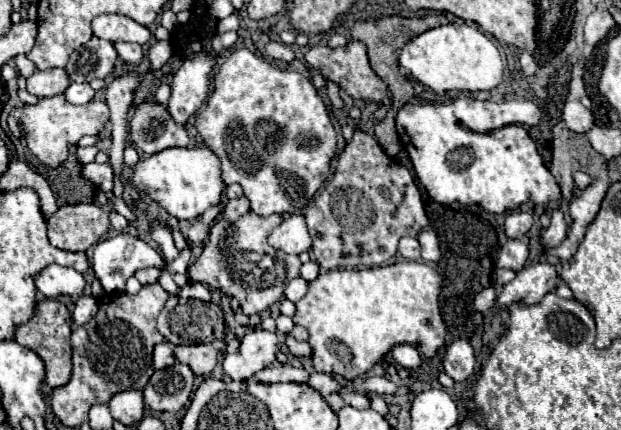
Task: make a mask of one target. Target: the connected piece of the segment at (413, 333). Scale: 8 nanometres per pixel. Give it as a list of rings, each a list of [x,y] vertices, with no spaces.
[[[422,246],[420,260],[408,260],[398,250],[397,256],[398,261],[392,266],[366,270],[328,270],[308,284],[306,296],[296,302],[296,314],[292,320],[310,332],[308,344],[312,348],[314,370],[352,380],[368,372],[396,344],[412,344],[426,358],[432,358],[438,348],[444,346],[446,326],[442,322],[438,304],[443,276],[434,266],[438,262],[422,260]]]

